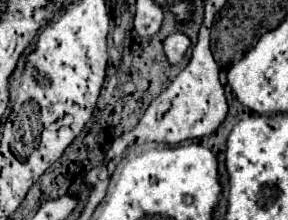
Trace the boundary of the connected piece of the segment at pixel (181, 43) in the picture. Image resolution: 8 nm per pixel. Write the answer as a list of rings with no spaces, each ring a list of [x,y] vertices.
[[[174,33],[164,41],[164,51],[170,63],[178,63],[184,57],[188,47],[190,47],[190,39],[182,33]]]

